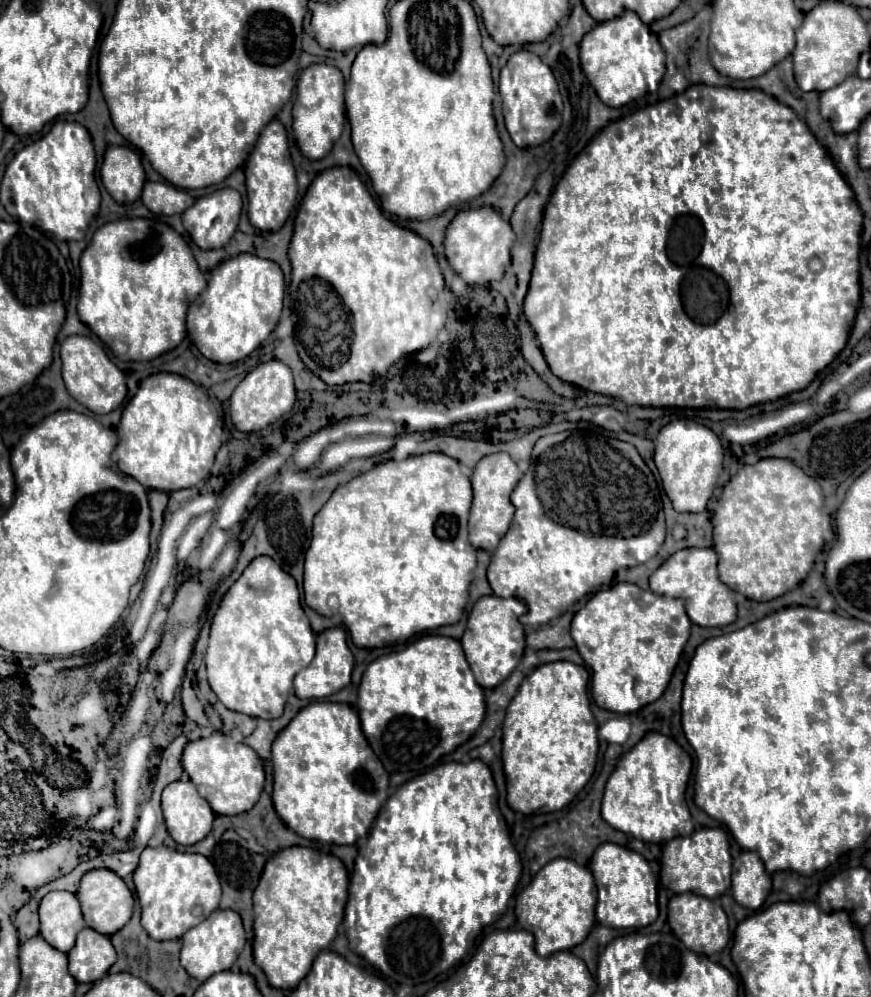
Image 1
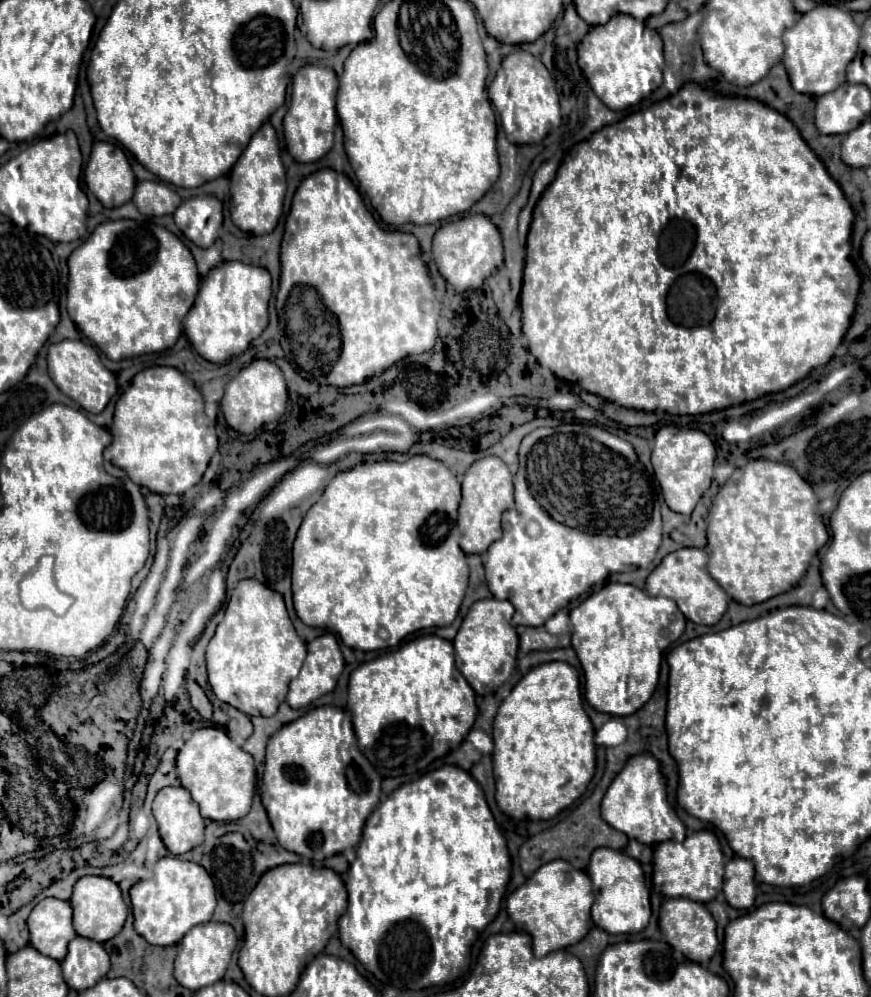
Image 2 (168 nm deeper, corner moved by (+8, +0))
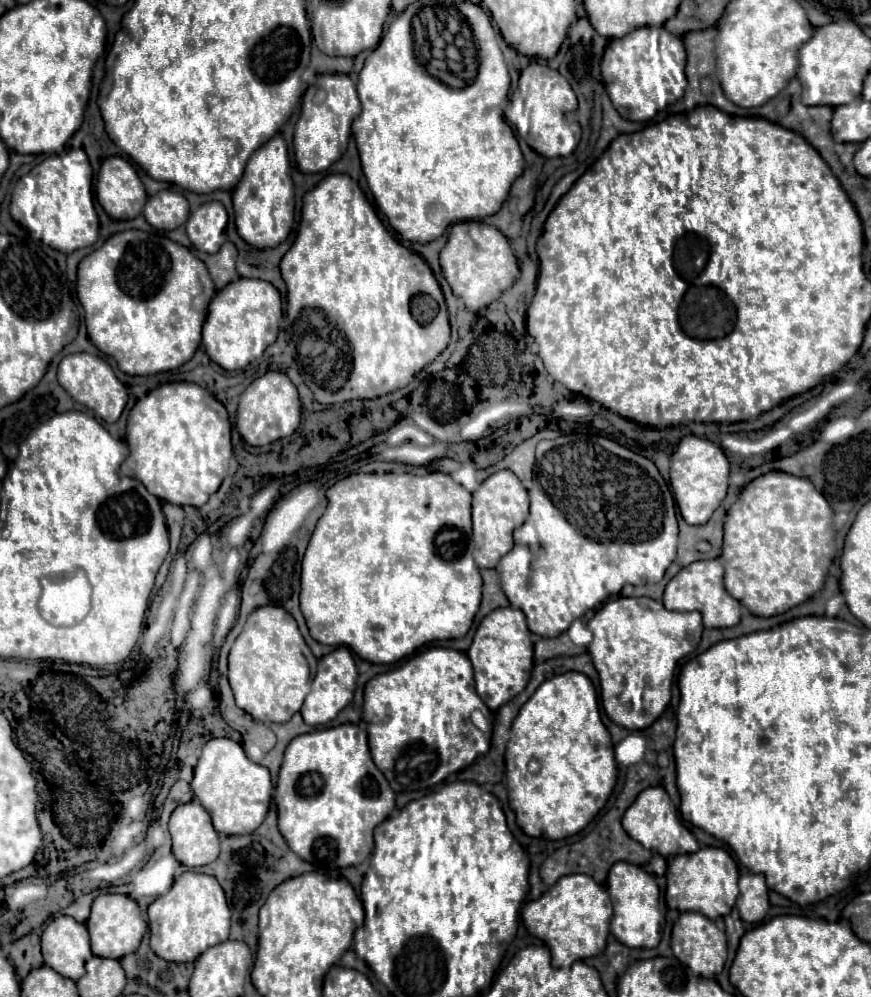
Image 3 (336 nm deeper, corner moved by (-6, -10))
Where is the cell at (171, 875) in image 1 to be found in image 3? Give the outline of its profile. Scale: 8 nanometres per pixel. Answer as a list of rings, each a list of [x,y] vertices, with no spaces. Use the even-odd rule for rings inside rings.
[[[183,872],[173,888],[149,904],[149,944],[153,952],[167,962],[193,962],[209,946],[225,942],[229,936],[231,910],[215,876]]]

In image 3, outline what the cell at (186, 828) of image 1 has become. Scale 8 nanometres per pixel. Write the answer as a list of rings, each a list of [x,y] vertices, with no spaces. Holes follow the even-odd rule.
[[[197,800],[173,810],[169,832],[175,858],[189,868],[205,866],[219,856],[219,834],[211,824],[211,816]]]

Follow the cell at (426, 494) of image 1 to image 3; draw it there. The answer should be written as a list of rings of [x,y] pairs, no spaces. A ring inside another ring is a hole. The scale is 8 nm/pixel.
[[[387,472],[387,474],[351,474],[343,480],[339,480],[337,484],[333,484],[329,490],[327,490],[327,510],[325,514],[319,518],[317,526],[315,526],[315,532],[309,540],[309,546],[307,546],[307,552],[305,552],[305,558],[303,558],[303,570],[301,570],[301,612],[307,620],[307,626],[309,626],[309,632],[311,636],[321,642],[321,644],[333,644],[333,646],[347,646],[351,648],[359,658],[367,660],[367,662],[373,662],[373,664],[393,664],[393,662],[399,662],[401,658],[413,654],[417,648],[421,648],[423,644],[429,644],[433,640],[451,640],[451,638],[463,638],[471,624],[473,624],[473,618],[475,618],[475,612],[479,610],[479,602],[482,598],[482,578],[479,574],[479,568],[477,564],[473,562],[473,546],[469,548],[469,542],[471,542],[471,492],[467,492],[461,484],[453,482],[453,478],[445,472],[431,472],[427,476],[411,476],[411,474],[393,474],[393,472]]]

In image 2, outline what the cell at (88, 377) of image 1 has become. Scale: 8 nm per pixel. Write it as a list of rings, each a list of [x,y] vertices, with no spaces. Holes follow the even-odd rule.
[[[63,340],[59,344],[51,344],[47,352],[47,366],[49,376],[59,386],[59,390],[91,414],[103,412],[109,400],[117,394],[115,376],[101,364],[99,354],[91,344],[85,344],[81,340]]]

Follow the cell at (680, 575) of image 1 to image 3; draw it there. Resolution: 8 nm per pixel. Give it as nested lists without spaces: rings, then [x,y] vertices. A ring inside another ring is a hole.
[[[699,560],[699,562],[693,562],[691,566],[683,568],[665,586],[663,606],[667,610],[677,610],[677,612],[697,610],[703,616],[703,626],[705,628],[731,628],[731,626],[739,624],[739,618],[741,618],[739,602],[725,592],[723,568],[717,560]]]

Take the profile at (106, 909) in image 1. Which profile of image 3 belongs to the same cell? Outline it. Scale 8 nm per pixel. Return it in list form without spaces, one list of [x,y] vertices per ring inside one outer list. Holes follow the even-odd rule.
[[[99,894],[91,906],[87,930],[91,934],[91,948],[95,956],[119,960],[139,948],[139,942],[147,930],[147,922],[141,918],[139,906],[133,898],[125,894]]]

